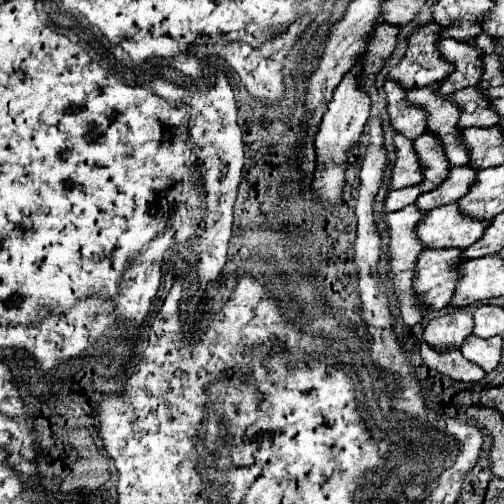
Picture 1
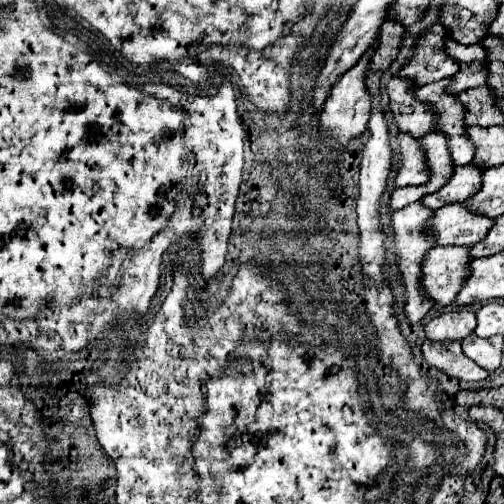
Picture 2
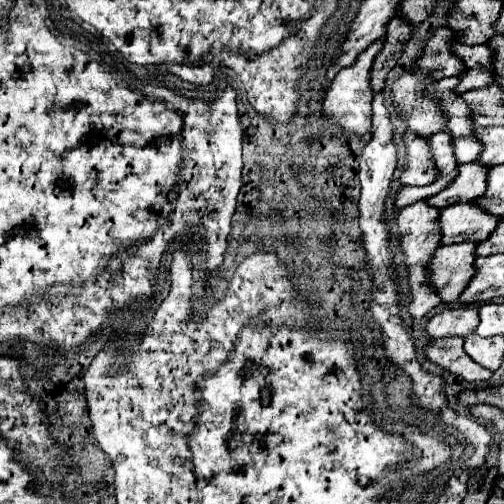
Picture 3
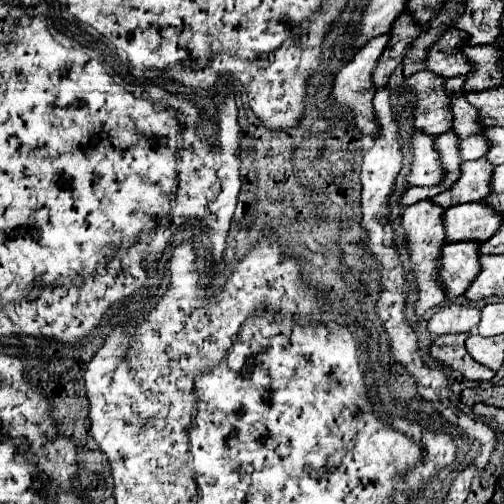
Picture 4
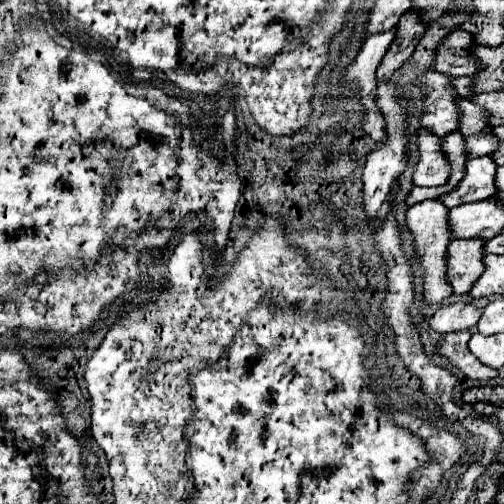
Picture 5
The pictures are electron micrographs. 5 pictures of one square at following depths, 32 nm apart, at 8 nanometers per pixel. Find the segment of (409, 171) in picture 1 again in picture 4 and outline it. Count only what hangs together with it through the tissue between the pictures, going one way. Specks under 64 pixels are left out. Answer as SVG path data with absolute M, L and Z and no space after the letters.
M420 130L412 132L412 172L408 176L410 186L436 186L444 180L444 166L436 154L434 136L424 134Z

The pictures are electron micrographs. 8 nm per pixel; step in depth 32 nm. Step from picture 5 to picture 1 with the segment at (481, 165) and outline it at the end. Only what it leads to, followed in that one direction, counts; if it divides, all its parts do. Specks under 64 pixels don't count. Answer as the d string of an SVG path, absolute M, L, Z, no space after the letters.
M470 166L452 168L448 180L444 180L444 184L440 188L436 188L436 192L426 192L414 204L420 206L422 210L434 210L444 204L452 204L452 202L460 200L462 196L466 196L470 192L472 184L476 182L476 172L478 170L474 170Z

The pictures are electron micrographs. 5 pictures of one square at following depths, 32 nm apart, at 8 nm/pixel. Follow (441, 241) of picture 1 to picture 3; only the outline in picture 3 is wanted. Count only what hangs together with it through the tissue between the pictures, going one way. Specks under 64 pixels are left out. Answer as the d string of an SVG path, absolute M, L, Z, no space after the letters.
M454 204L440 210L442 244L484 242L498 226L496 216L488 214L476 204Z

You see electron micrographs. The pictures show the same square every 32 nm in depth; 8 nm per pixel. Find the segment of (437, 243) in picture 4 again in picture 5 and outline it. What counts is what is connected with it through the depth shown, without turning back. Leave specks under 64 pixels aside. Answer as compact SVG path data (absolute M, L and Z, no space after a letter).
M440 200L420 202L416 206L410 206L406 212L406 226L410 228L410 232L414 236L418 260L420 260L420 266L424 268L424 302L426 302L426 306L438 304L444 298L452 296L452 286L446 278L446 250L448 250L448 244L452 242L448 212L450 210L444 204L440 204Z

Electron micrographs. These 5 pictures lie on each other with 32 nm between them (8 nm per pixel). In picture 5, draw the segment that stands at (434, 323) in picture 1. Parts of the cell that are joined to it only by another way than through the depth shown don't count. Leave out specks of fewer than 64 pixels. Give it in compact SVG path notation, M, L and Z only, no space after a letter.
M452 302L444 304L430 320L430 328L436 332L458 332L468 330L478 324L482 314L478 314L478 308L468 302Z

